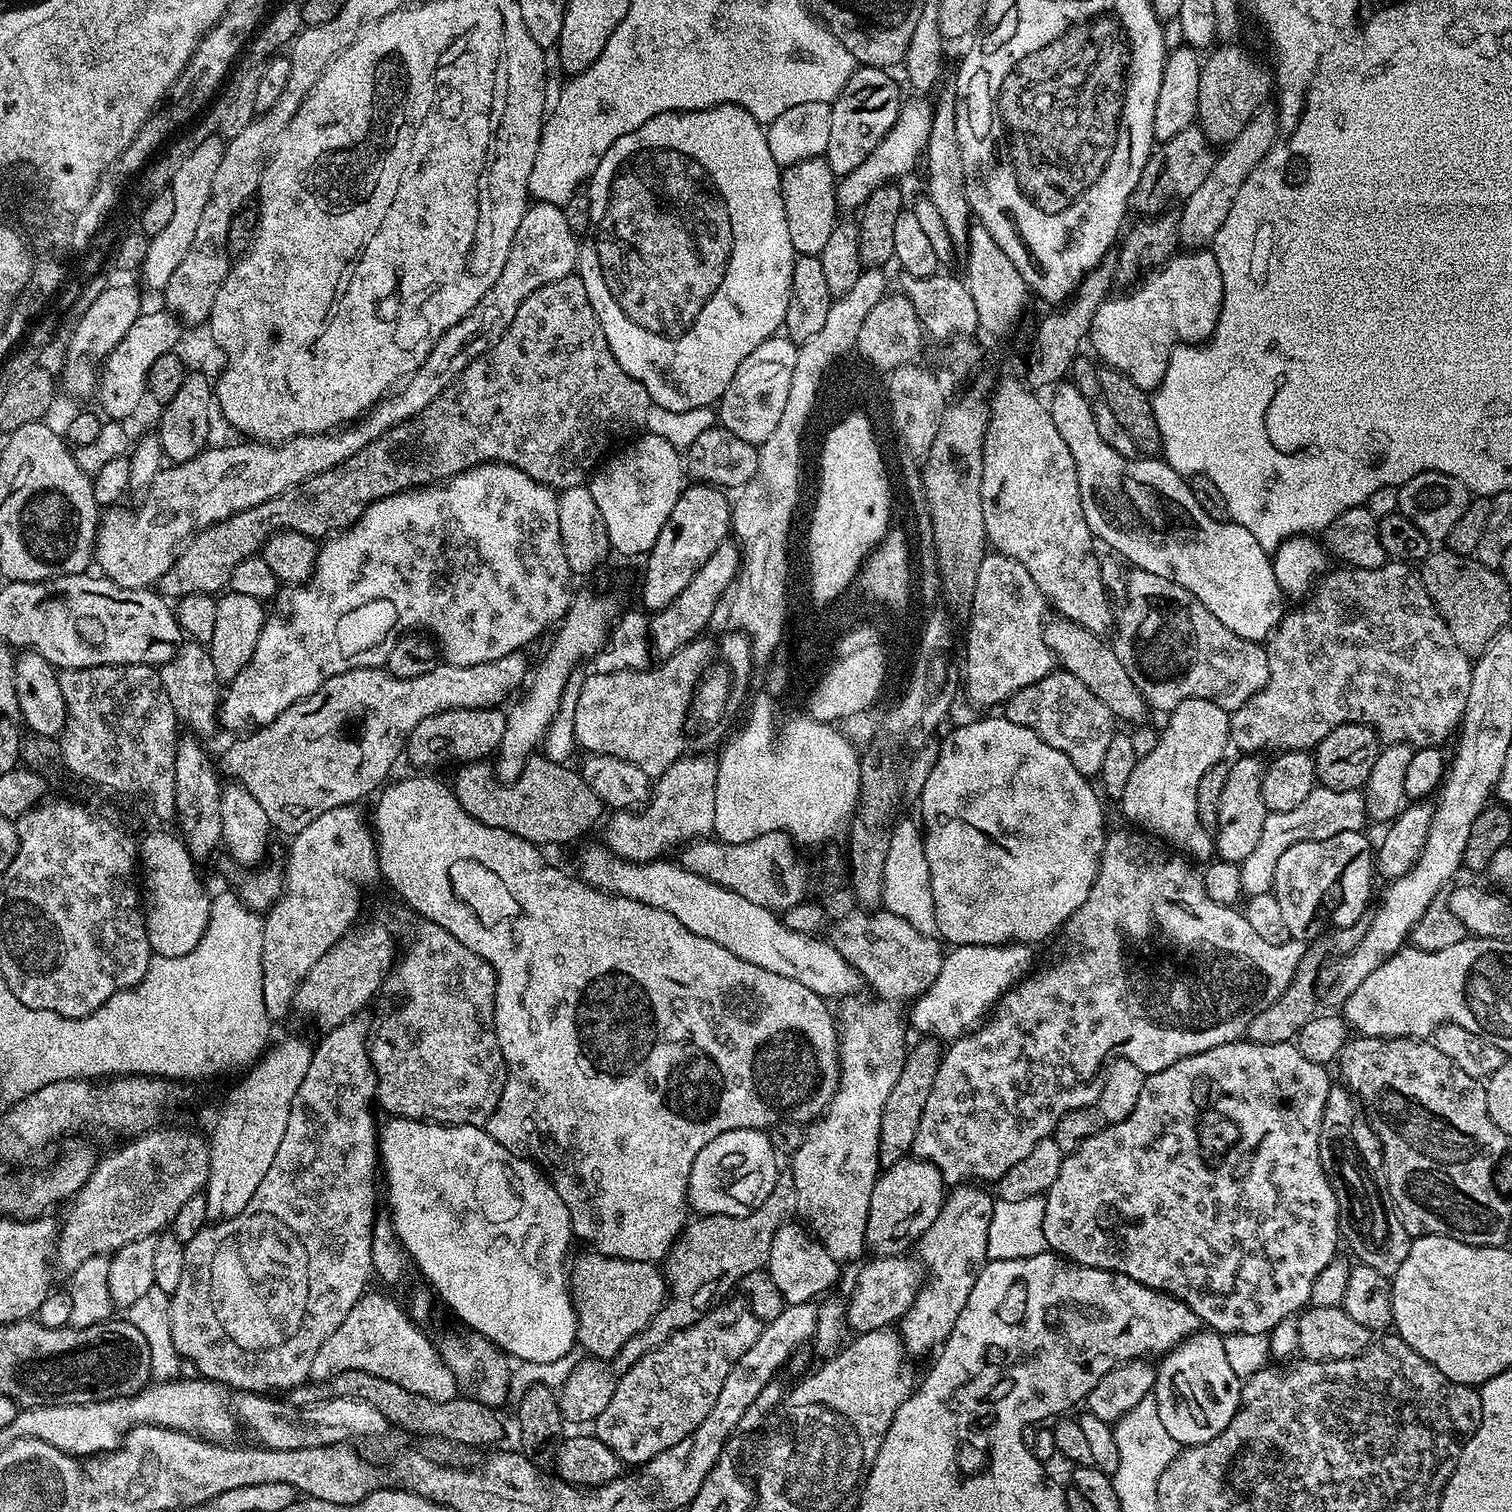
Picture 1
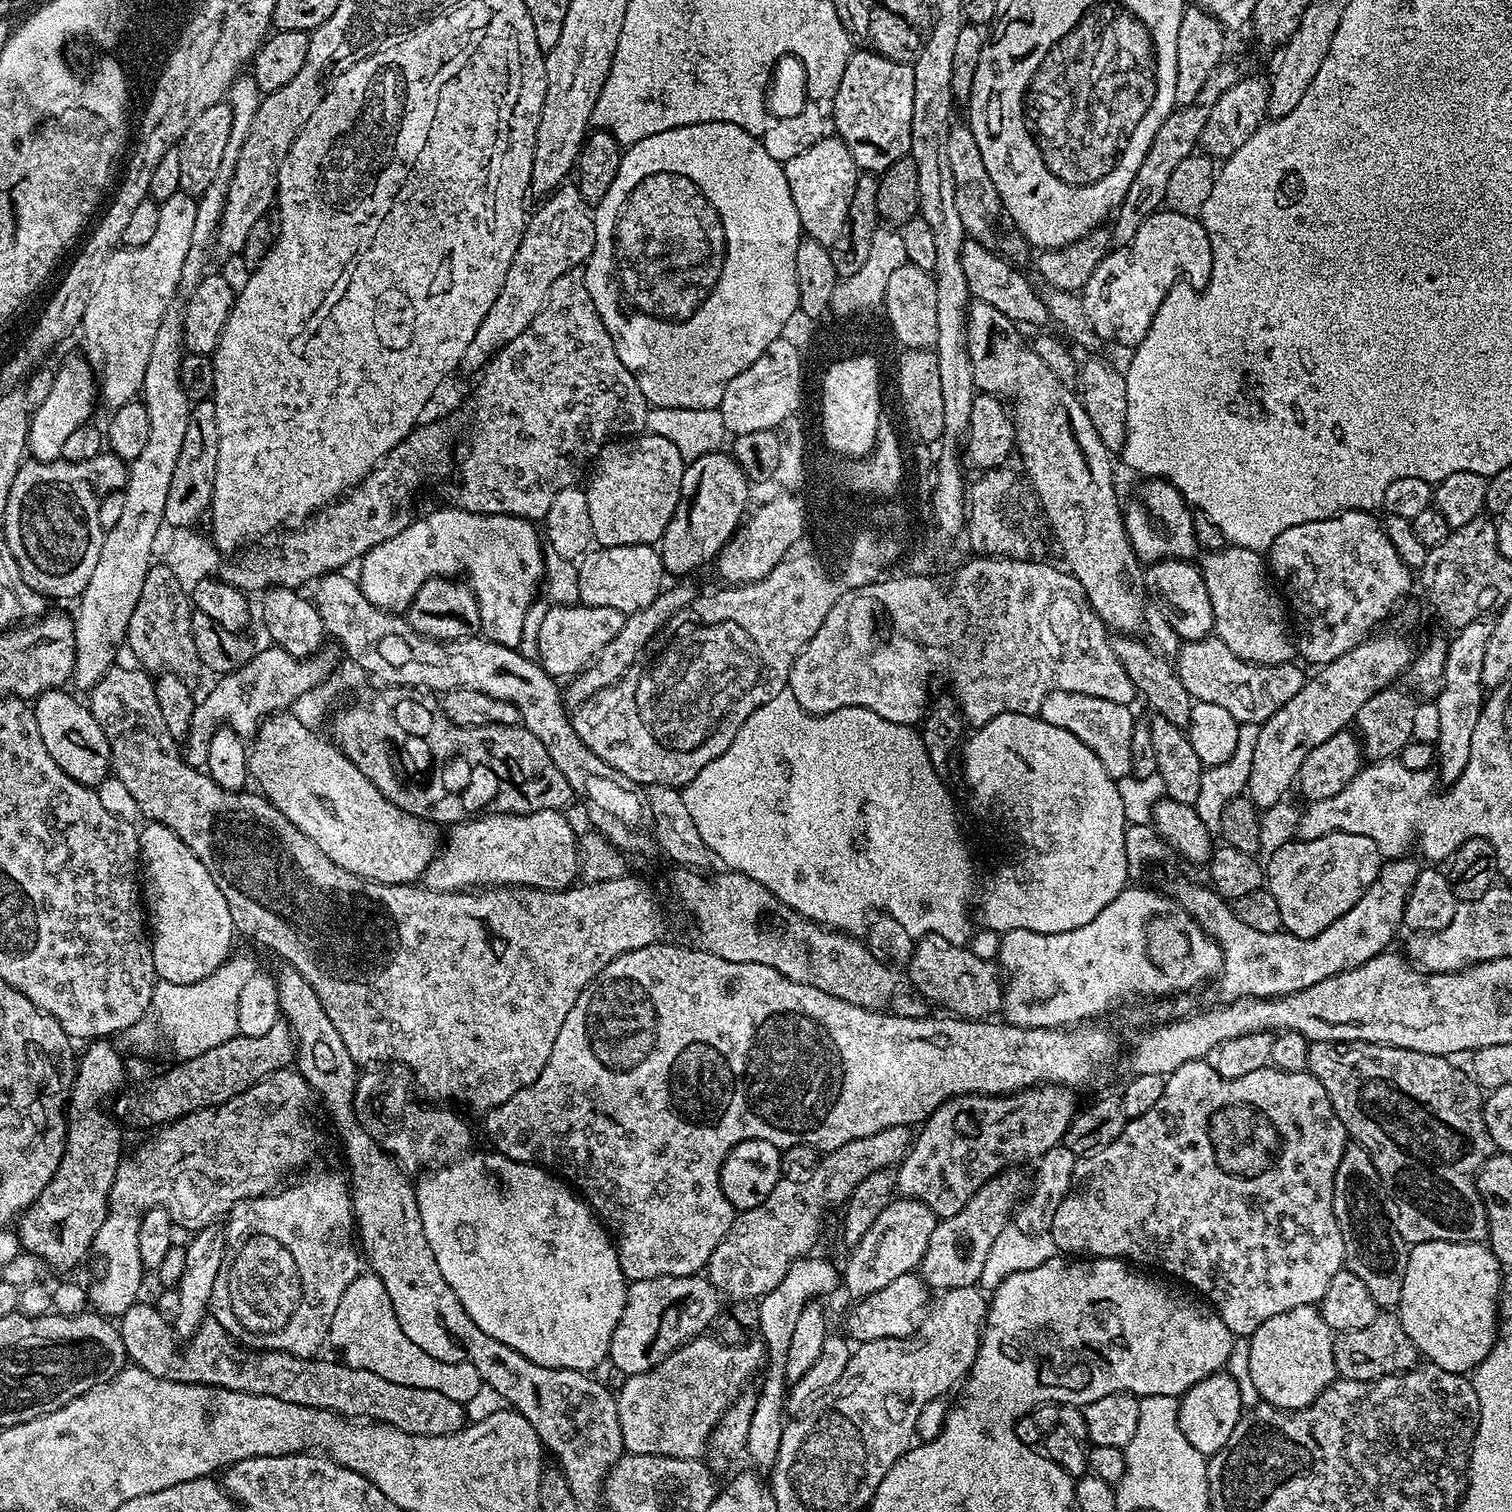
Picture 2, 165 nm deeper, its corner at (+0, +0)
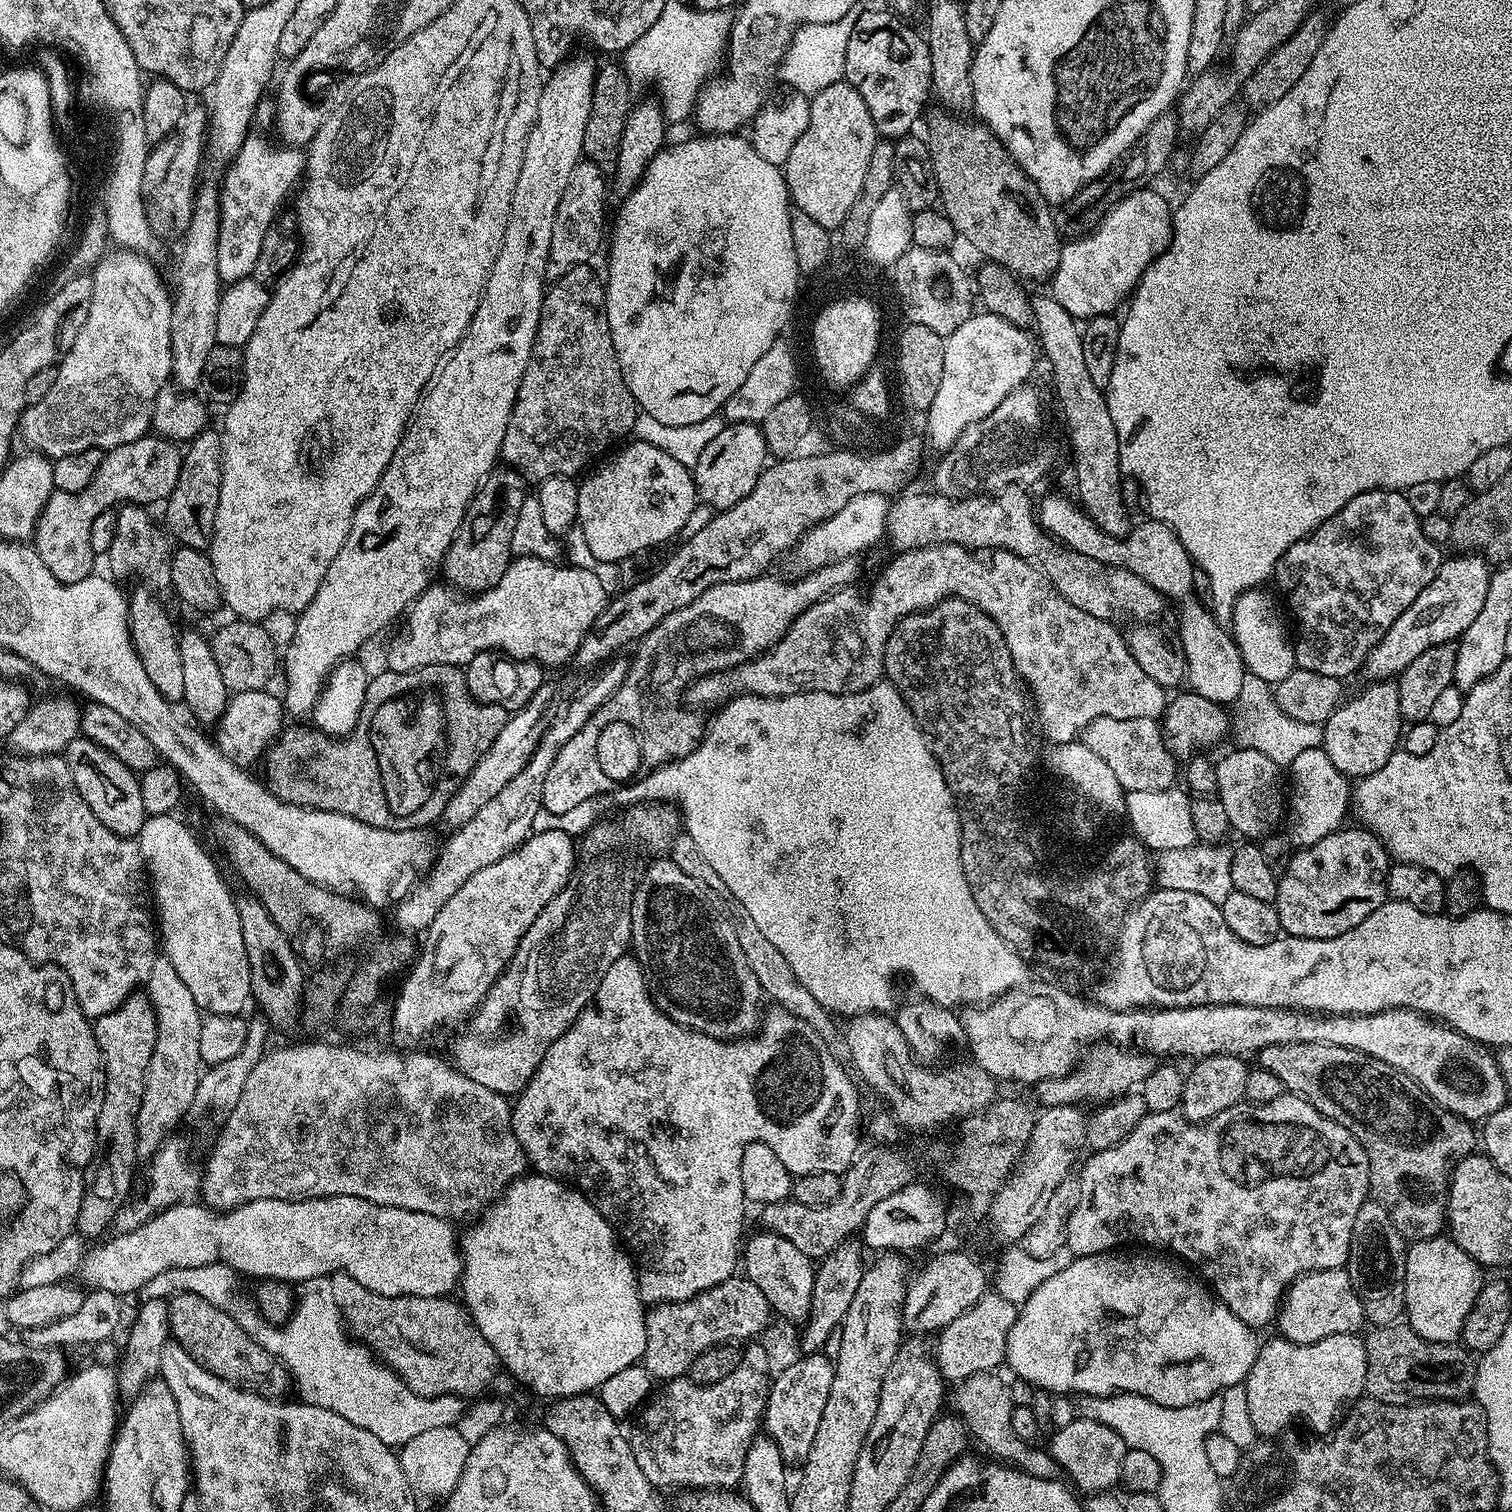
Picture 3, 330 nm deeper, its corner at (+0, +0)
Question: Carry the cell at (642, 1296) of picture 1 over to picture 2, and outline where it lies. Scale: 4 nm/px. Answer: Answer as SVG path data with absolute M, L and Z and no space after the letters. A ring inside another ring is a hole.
M659 1275L629 1283L622 1318L611 1334L609 1363L625 1377L650 1371L673 1350L703 1335L722 1310L722 1297L707 1277Z

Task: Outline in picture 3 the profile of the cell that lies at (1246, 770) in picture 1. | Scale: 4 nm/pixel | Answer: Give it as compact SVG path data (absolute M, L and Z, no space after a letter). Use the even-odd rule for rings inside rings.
M1479 554L1456 555L1460 556L1453 560L1445 559L1441 563L1430 586L1426 586L1426 590L1422 590L1422 594L1418 594L1418 598L1414 598L1414 602L1410 602L1410 606L1402 610L1402 614L1398 614L1394 626L1390 626L1378 646L1370 650L1362 669L1363 675L1369 676L1369 681L1399 677L1406 670L1406 666L1410 666L1410 662L1414 662L1418 654L1430 650L1430 646L1459 641L1466 626L1470 626L1470 622L1474 622L1475 616L1482 611L1482 602L1486 602L1490 565Z

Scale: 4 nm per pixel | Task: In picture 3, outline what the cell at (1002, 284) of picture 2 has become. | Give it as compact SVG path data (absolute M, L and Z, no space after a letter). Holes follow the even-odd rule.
M1051 294L1033 295L1031 303L1038 348L1043 359L1044 356L1048 359L1052 388L1056 391L1060 412L1068 427L1068 444L1072 447L1072 464L1076 467L1076 488L1080 491L1082 507L1107 536L1123 538L1128 534L1130 521L1124 509L1124 496L1120 493L1122 473L1118 430L1114 430L1114 418L1110 418L1105 393L1090 379L1082 354L1081 325L1066 310L1062 310L1062 306L1058 306Z

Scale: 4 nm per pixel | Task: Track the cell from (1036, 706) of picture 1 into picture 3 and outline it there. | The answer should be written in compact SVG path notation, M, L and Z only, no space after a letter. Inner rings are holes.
M1094 718L1082 733L1082 742L1110 770L1125 793L1166 790L1178 780L1178 761L1169 754L1160 734L1160 725L1150 718Z

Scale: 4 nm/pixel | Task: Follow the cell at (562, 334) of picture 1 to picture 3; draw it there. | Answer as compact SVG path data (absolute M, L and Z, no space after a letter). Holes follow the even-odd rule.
M579 264L570 270L566 270L566 274L562 274L554 281L551 281L550 287L544 294L544 305L540 311L540 321L538 322L538 330L536 331L536 341L532 347L532 357L526 366L526 370L522 374L522 382L520 389L516 395L516 405L512 408L510 414L510 422L506 426L506 434L502 438L502 446L500 447L500 460L509 468L515 468L525 481L539 482L550 478L551 476L570 476L575 477L576 472L583 473L585 469L593 463L592 459L599 454L603 448L611 446L615 440L623 441L629 435L636 421L638 409L636 400L630 394L630 390L624 381L624 375L620 369L620 363L616 357L614 350L614 342L610 334L610 322L606 314L606 306L604 305L604 289L605 285L596 277L596 272L592 266L588 264Z

